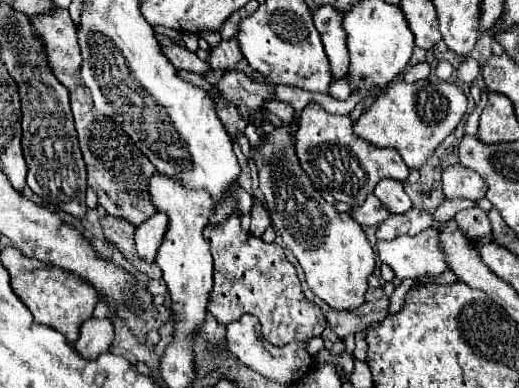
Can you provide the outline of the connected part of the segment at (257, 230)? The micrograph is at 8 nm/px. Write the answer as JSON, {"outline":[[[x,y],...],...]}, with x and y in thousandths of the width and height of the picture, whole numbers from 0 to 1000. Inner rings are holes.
{"outline":[[[495,515],[484,536],[484,603],[487,608],[503,608],[514,588],[518,588],[522,567],[518,567],[518,552],[514,541],[507,536],[507,526]]]}

